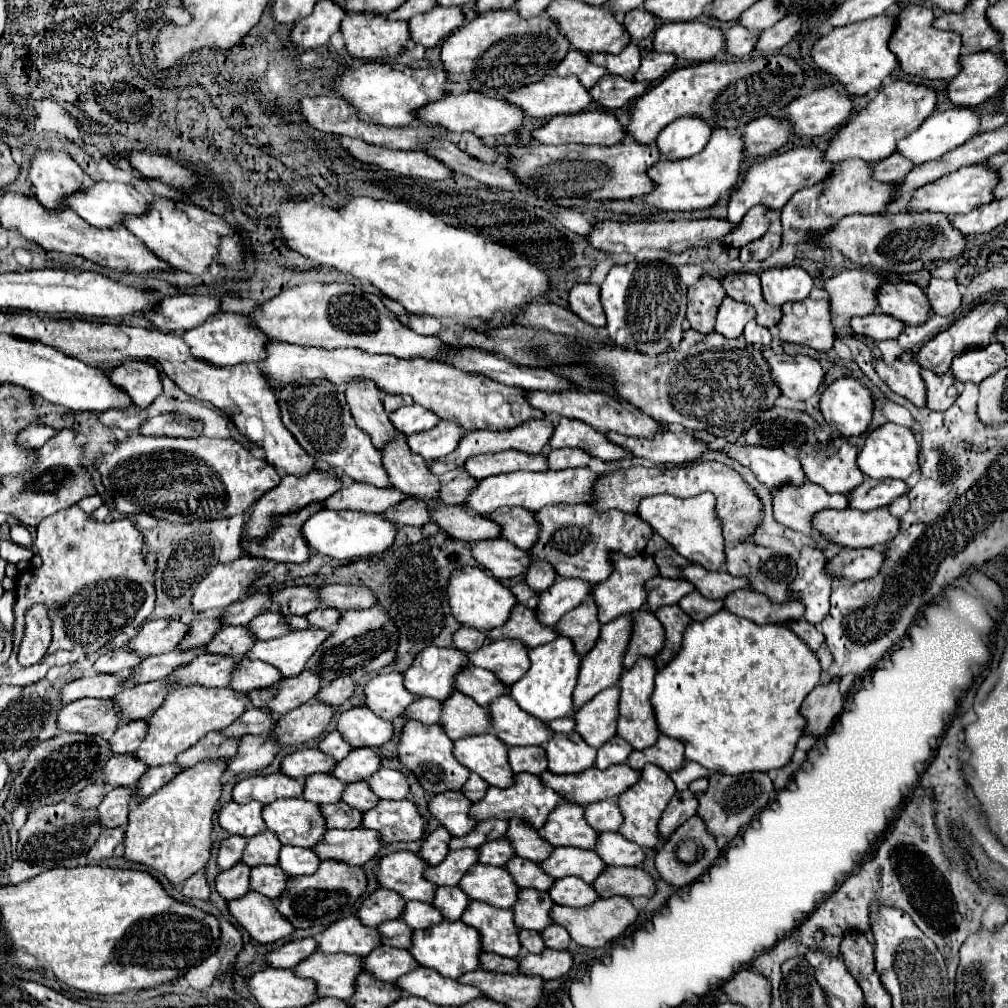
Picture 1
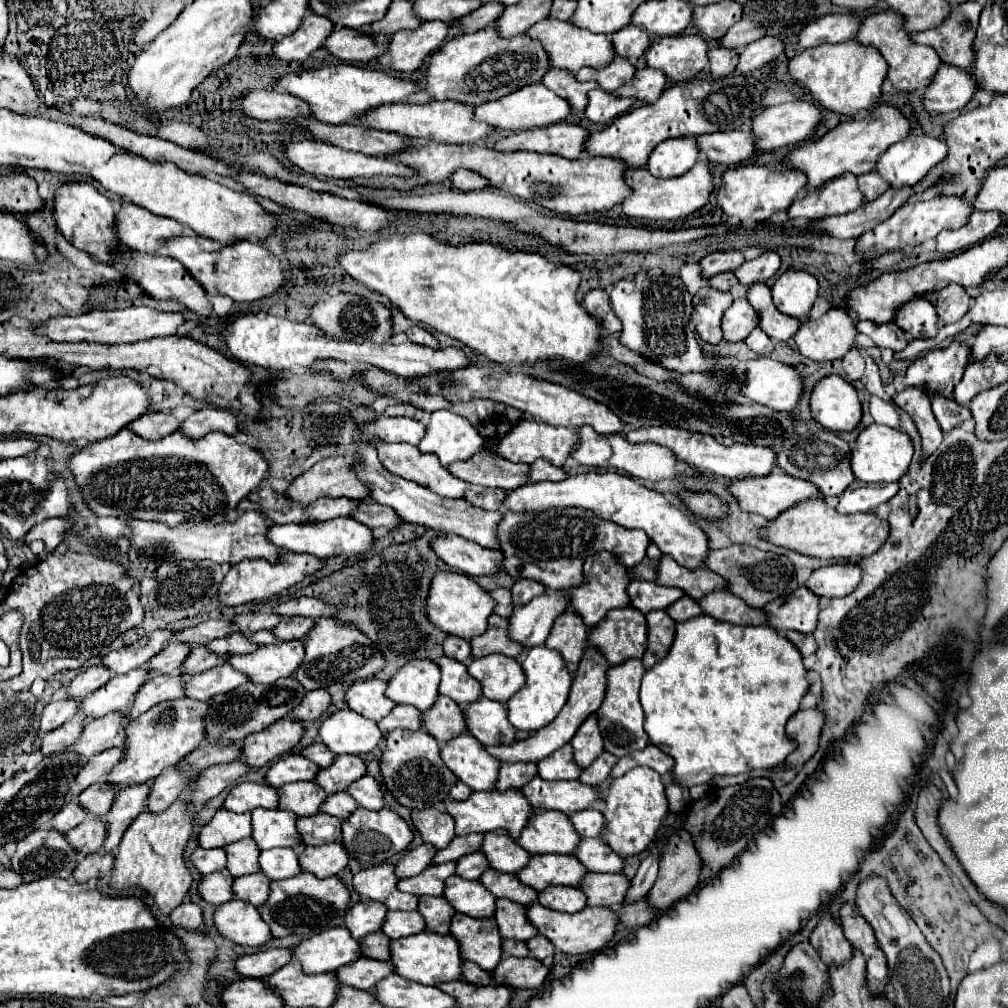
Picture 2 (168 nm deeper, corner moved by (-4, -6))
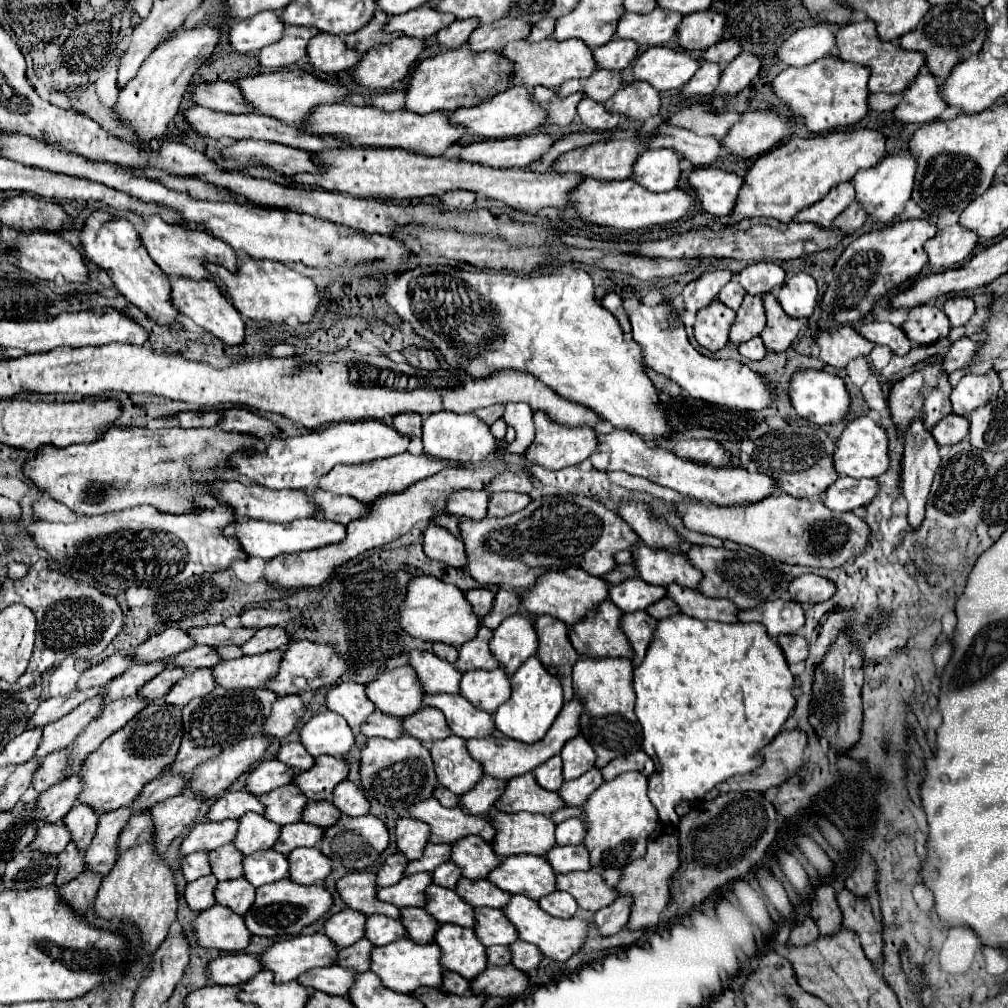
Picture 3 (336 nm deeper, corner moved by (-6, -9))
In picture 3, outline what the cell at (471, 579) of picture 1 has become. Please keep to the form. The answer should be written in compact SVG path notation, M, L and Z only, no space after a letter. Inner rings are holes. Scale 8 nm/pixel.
M416 577L408 585L406 601L400 607L400 625L404 631L408 631L412 637L424 639L424 641L442 641L454 647L464 645L472 637L476 637L480 627L480 617L474 617L474 609L470 609L470 603L466 601L466 595L456 585L448 585L436 577Z

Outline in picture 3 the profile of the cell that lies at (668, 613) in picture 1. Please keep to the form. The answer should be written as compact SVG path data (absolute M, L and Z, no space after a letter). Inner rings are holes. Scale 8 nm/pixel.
M634 611L634 613L624 613L622 617L622 629L628 635L628 641L634 649L634 667L642 663L642 657L646 655L646 649L654 637L654 629L658 627L658 619L650 617L646 611Z

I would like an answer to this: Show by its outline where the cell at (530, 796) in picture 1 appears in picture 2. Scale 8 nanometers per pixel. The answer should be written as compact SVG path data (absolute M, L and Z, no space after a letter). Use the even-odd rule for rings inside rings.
M520 790L474 792L464 802L458 802L458 800L452 800L452 798L444 798L444 810L454 818L454 822L456 822L454 832L458 836L472 834L472 832L482 832L484 834L488 830L504 828L512 838L516 838L516 836L520 836L522 826L526 826L528 818L532 816L532 806L528 806L528 800L524 798L524 794L520 794Z

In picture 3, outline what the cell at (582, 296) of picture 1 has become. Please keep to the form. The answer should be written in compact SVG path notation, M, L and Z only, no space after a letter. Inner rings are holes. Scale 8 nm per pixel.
M608 293L606 297L602 297L600 305L602 305L604 309L608 309L608 311L618 319L618 323L620 323L624 335L630 335L630 321L628 321L626 311L622 309L622 299L620 299L616 293Z

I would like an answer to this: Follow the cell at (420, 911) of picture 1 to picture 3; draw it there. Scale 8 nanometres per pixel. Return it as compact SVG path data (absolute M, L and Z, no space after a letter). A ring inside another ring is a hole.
M370 915L366 919L366 937L374 945L388 945L392 941L398 941L406 937L406 927L400 919L382 917L382 915Z

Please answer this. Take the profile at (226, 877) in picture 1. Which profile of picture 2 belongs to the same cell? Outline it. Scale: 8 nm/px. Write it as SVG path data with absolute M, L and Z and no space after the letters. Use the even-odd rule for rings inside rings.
M228 870L204 874L198 884L198 894L202 900L220 906L220 904L232 900L232 880L234 878L232 878L232 874L228 874Z

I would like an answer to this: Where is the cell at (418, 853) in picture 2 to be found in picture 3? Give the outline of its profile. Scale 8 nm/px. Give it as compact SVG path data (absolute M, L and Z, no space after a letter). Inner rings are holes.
M400 853L390 855L384 863L384 867L378 871L378 885L388 887L388 885L398 883L404 877L404 871L406 871L408 863L410 861L406 861L406 857L400 857Z

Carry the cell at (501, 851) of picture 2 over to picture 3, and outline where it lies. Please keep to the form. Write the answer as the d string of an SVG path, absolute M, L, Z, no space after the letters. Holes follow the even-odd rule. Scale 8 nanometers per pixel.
M464 837L452 843L452 861L462 869L462 875L468 879L486 879L490 869L496 869L502 863L502 857L496 855L494 847L482 837Z

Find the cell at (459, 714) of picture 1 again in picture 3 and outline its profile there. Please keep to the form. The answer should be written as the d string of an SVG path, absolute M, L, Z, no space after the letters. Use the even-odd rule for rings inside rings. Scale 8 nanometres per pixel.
M422 707L414 715L406 717L404 725L404 731L408 731L422 743L450 737L450 725L446 725L446 717L442 717L442 711L434 707Z

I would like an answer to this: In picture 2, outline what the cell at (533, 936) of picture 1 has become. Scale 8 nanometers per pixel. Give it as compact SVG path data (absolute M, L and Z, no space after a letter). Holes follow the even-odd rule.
M504 940L504 942L502 942L502 954L504 954L504 956L524 958L524 956L528 956L528 948L526 948L524 942L518 942L518 940Z

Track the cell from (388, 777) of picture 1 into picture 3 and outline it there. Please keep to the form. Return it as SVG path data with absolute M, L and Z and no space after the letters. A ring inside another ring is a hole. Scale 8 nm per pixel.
M342 781L332 795L332 803L350 817L360 817L370 813L370 801L366 799L364 791L352 783L352 781Z

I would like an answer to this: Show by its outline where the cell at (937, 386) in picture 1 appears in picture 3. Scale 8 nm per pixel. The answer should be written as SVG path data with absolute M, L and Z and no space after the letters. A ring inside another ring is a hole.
M950 413L932 429L932 435L938 445L954 445L964 437L968 437L968 427L970 427L968 419Z

